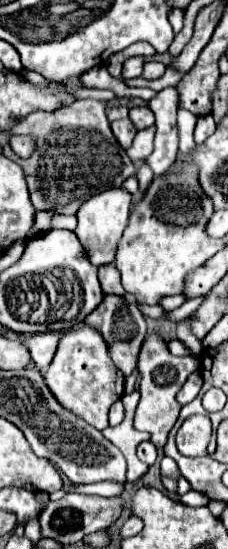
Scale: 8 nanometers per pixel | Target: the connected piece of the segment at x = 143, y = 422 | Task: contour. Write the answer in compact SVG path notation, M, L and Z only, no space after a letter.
M152 334L144 340L144 346L140 350L140 360L138 360L138 370L142 374L142 380L140 380L140 401L136 408L136 418L134 418L134 424L138 430L144 430L144 432L150 432L152 434L152 442L156 446L164 446L166 444L166 438L172 430L172 426L176 424L178 420L178 414L180 414L180 404L176 402L176 392L184 386L184 383L199 367L198 360L189 356L172 356L168 352L168 346L166 342Z

